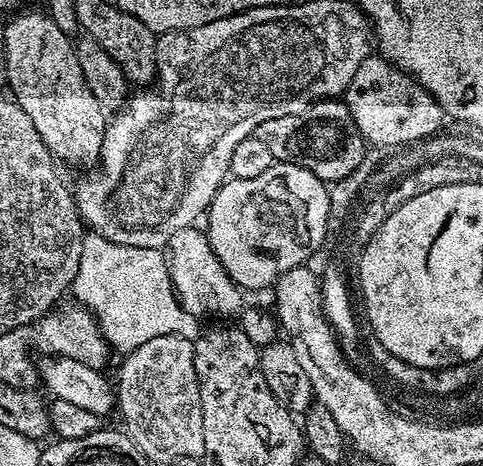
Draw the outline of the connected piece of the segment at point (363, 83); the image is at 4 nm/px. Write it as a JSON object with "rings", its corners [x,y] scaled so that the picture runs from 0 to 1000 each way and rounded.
{"rings":[[[762,116],[747,142],[739,142],[739,159],[731,159],[714,200],[714,221],[754,303],[785,318],[818,322],[894,292],[919,273],[917,230],[867,182],[859,165],[845,163],[783,116]]]}

